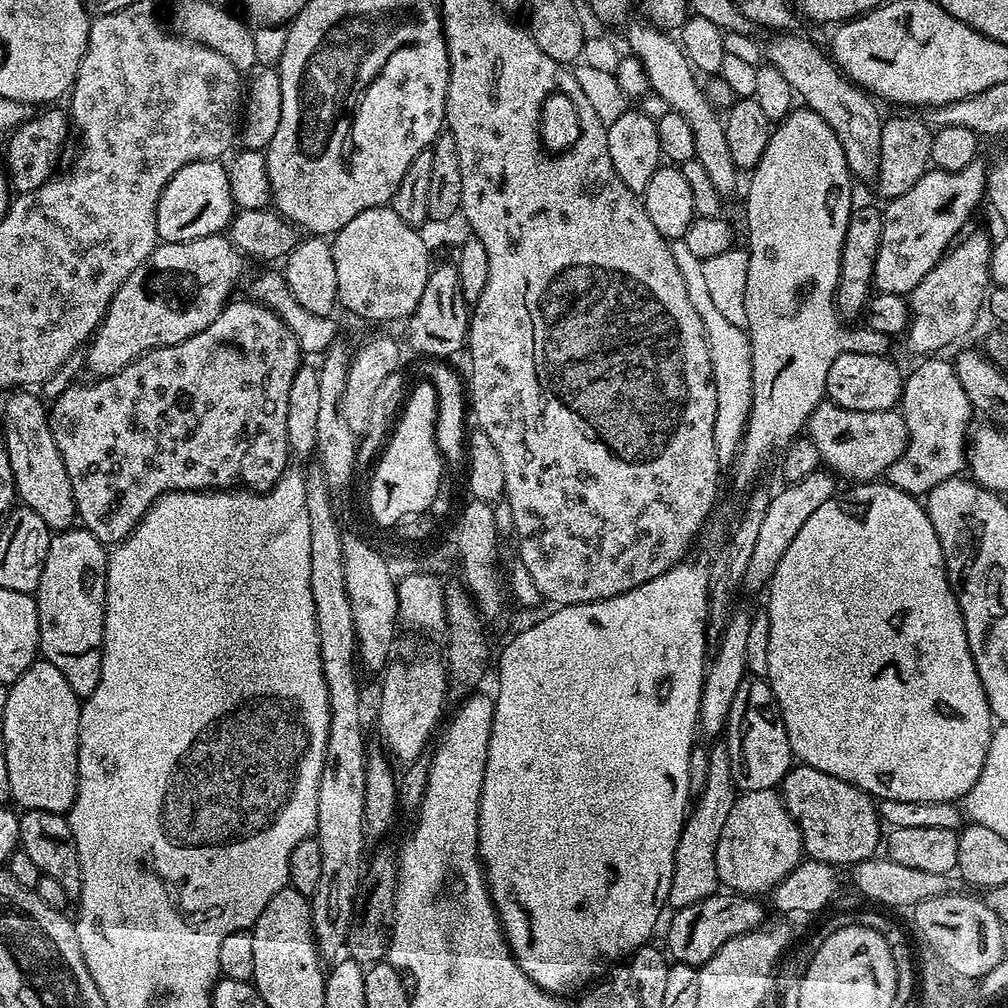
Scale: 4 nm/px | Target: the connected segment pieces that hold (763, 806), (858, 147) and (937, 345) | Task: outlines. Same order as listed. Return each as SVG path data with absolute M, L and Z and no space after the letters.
M767 788L737 795L734 807L726 818L726 826L722 826L722 838L718 838L716 865L721 885L733 893L756 898L761 895L759 892L767 893L775 884L782 882L790 870L799 866L801 859L800 831L790 818L779 791Z
M776 34L773 40L765 46L764 52L767 63L774 65L778 70L782 70L782 74L786 78L786 82L790 82L793 92L807 107L816 112L837 135L842 145L843 153L846 154L846 162L848 171L859 181L873 181L881 166L881 126L883 124L883 115L877 107L877 101L866 91L857 87L847 76L836 67L831 61L831 57L824 51L820 50L816 44L811 44L808 40L803 40L797 34Z
M970 232L944 253L930 274L926 274L926 278L922 278L922 282L918 282L910 294L910 319L906 337L908 348L916 358L943 353L940 352L943 348L962 339L975 326L980 312L982 316L992 284L993 241L988 240L984 232Z

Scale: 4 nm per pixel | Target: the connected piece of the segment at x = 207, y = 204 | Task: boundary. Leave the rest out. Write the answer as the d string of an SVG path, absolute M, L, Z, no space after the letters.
M195 160L182 166L182 170L166 182L156 207L156 234L165 244L218 236L231 224L236 211L227 167L220 160Z

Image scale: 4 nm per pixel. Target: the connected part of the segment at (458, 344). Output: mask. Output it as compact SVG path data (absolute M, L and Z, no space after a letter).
M455 263L440 264L428 273L426 290L418 298L418 306L407 317L408 340L421 352L424 358L447 358L465 347L470 323L470 306L462 298L462 286L458 282Z

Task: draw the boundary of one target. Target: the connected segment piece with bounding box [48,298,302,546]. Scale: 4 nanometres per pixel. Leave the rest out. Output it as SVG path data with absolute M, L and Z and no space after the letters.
M247 298L233 299L225 304L223 310L218 314L218 318L214 318L214 322L210 326L206 326L206 330L202 330L198 334L194 334L190 338L186 338L186 342L178 342L174 346L166 346L165 348L155 348L147 352L145 356L139 356L133 364L127 364L120 372L116 372L113 376L106 376L97 379L96 384L72 384L53 404L50 404L48 413L48 425L54 434L54 442L58 446L58 450L62 454L62 458L66 462L66 474L70 474L70 486L74 490L74 498L76 499L76 515L79 523L88 529L90 534L94 534L94 538L98 538L101 544L105 546L115 546L122 543L140 523L140 519L147 514L152 508L152 504L158 497L164 495L165 492L206 492L209 490L232 490L239 486L241 489L250 492L269 492L278 482L278 478L282 478L282 474L289 471L290 449L288 447L288 439L286 438L286 402L290 402L290 382L294 382L294 374L299 370L302 363L302 353L296 335L286 326L286 322L282 322L282 318L278 318L278 314L274 314L264 304L257 304L255 300Z

